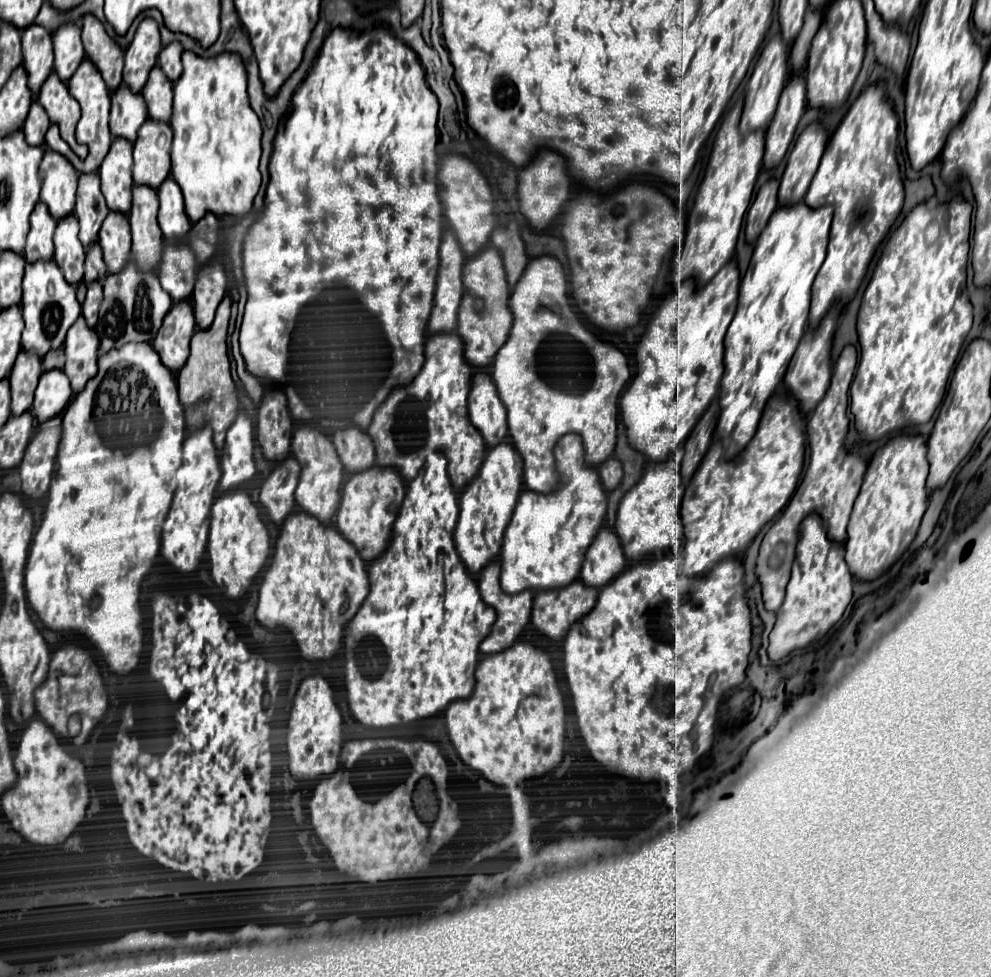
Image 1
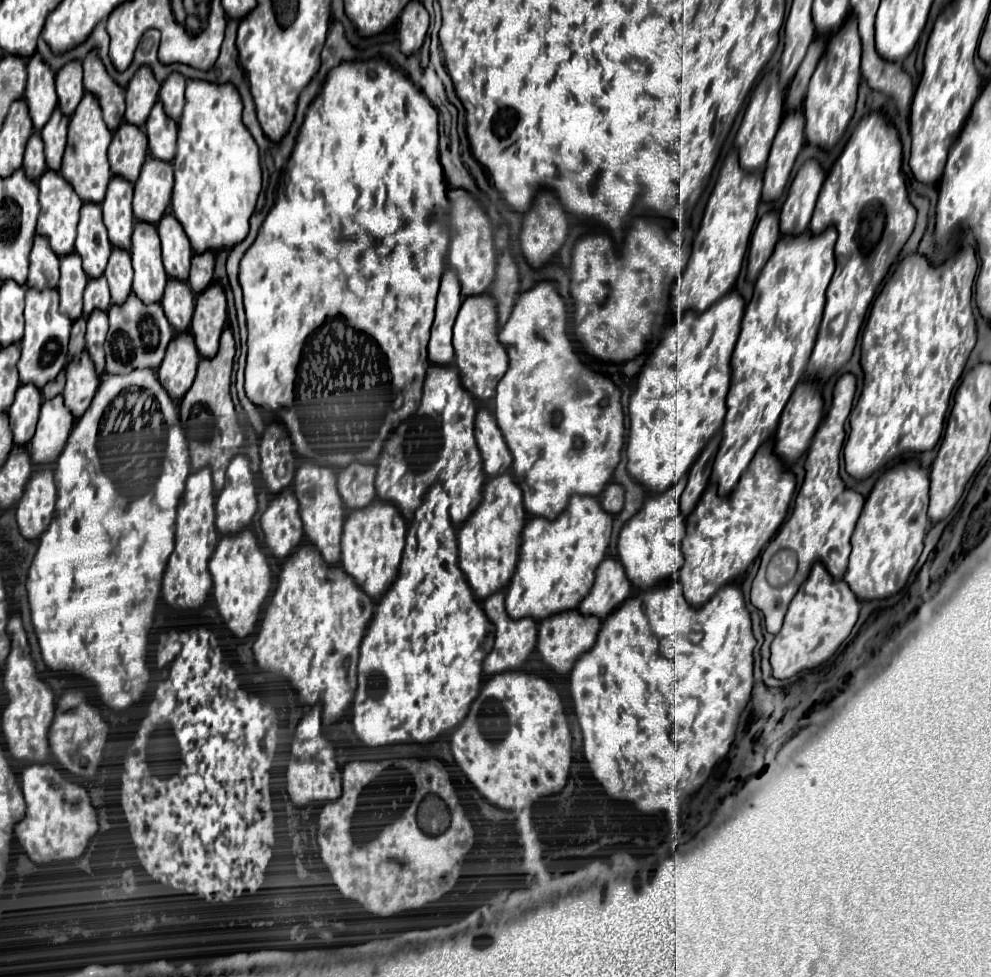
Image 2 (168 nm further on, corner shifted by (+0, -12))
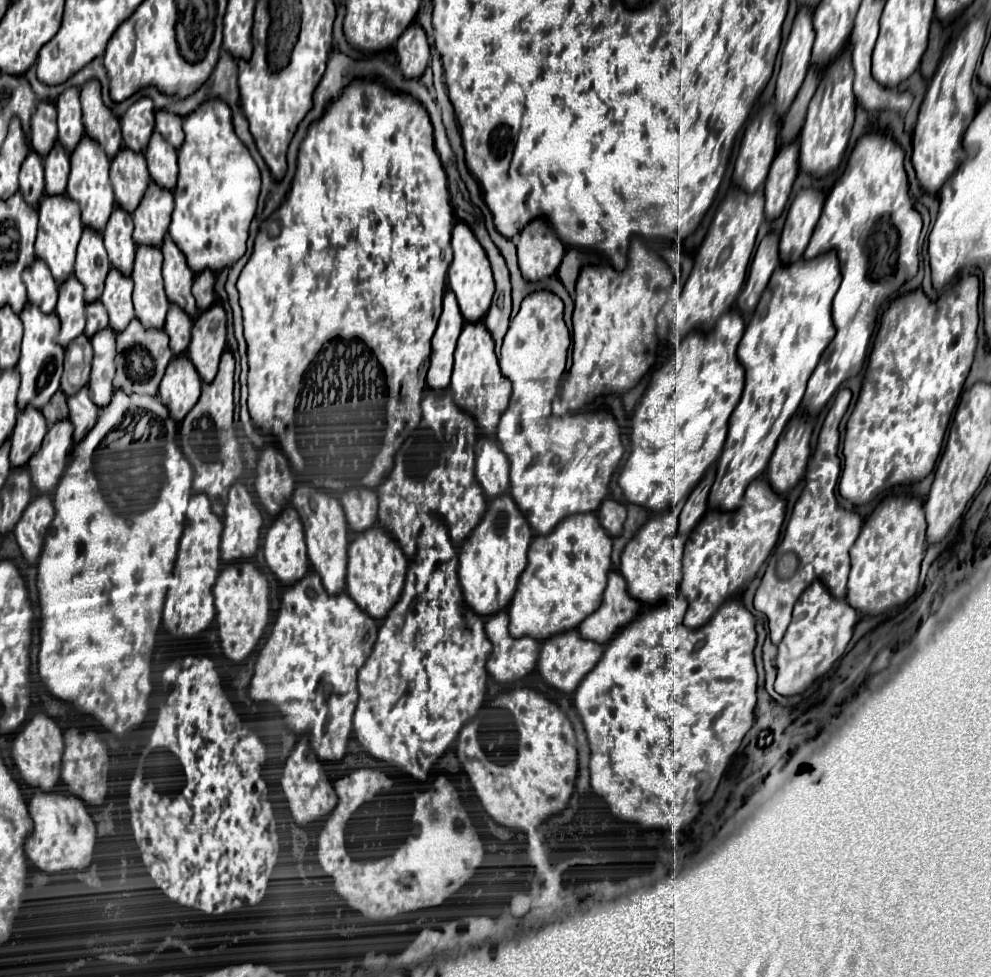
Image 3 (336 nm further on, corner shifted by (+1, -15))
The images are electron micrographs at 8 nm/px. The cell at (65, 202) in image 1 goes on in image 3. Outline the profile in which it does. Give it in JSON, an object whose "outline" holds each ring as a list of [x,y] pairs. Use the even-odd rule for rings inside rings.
{"outline":[[[44,195],[38,203],[38,237],[36,237],[36,255],[46,261],[50,267],[56,283],[62,283],[68,275],[74,271],[74,257],[76,257],[76,245],[80,241],[82,233],[82,219],[78,211],[78,203],[70,199],[68,195]]]}

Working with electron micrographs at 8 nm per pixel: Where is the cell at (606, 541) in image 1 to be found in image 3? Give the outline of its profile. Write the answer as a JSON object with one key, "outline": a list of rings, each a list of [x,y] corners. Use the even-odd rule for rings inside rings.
{"outline":[[[610,571],[600,607],[580,623],[578,631],[584,639],[608,643],[616,631],[620,631],[638,615],[638,611],[640,603],[628,595],[622,575]]]}

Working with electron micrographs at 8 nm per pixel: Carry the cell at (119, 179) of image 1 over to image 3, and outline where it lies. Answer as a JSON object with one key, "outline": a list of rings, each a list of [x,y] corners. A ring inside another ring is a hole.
{"outline":[[[120,205],[114,207],[106,227],[104,227],[104,247],[108,251],[108,257],[116,269],[120,269],[124,275],[130,275],[136,243],[132,241],[132,215],[124,211]]]}

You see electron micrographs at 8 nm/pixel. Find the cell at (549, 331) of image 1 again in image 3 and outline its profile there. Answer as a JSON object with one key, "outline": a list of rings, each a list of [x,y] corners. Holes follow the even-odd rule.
{"outline":[[[550,291],[530,293],[522,301],[518,315],[510,321],[500,351],[500,369],[502,375],[512,383],[512,395],[506,411],[498,421],[496,439],[502,451],[510,459],[510,495],[514,497],[520,511],[526,515],[530,527],[538,535],[550,533],[568,515],[596,511],[600,503],[606,499],[610,477],[624,455],[620,427],[610,411],[602,411],[602,409],[584,411],[584,413],[572,413],[564,417],[552,415],[552,399],[558,393],[560,379],[566,369],[566,353],[570,347],[570,333],[564,325],[562,315],[564,315],[564,305],[558,295]]]}

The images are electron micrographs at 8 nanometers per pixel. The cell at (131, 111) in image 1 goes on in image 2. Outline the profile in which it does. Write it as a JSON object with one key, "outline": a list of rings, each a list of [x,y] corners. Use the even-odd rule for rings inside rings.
{"outline":[[[123,122],[109,146],[111,174],[121,176],[127,182],[135,184],[139,178],[141,166],[145,164],[145,158],[147,158],[145,132],[141,128],[131,128],[131,124]]]}

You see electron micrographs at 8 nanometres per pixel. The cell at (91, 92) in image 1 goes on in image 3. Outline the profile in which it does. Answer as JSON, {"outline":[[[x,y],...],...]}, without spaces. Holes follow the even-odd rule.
{"outline":[[[84,133],[80,143],[76,145],[76,149],[70,153],[70,165],[72,165],[72,169],[70,169],[70,177],[68,177],[66,195],[70,199],[78,201],[82,223],[96,231],[102,231],[114,209],[114,193],[112,193],[112,185],[108,179],[110,157],[106,155],[106,151],[102,151],[102,147],[98,147],[98,143],[94,143],[94,139],[90,139],[90,135]]]}

